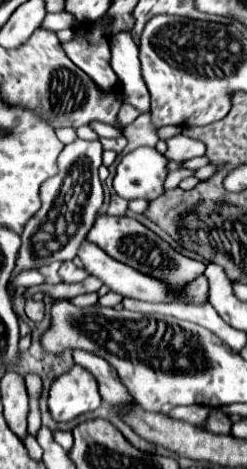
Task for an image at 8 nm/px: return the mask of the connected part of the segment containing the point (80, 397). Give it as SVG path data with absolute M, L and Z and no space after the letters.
M78 365L56 377L50 385L48 411L54 421L68 423L82 413L96 411L102 399L94 375Z

